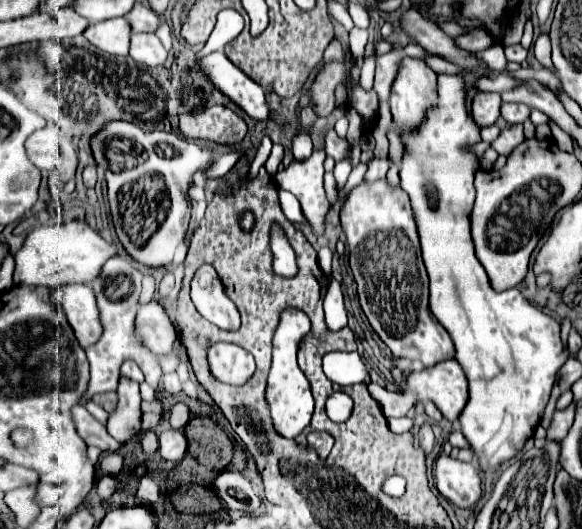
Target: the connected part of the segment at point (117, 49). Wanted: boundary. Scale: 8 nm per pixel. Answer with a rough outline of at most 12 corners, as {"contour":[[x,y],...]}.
{"contour":[[124,17],[94,23],[90,43],[112,55],[128,55],[132,27]]}

